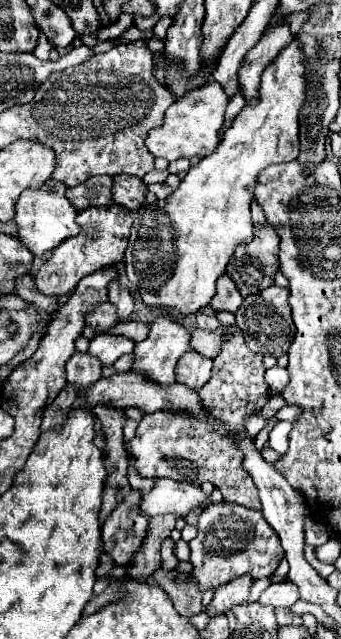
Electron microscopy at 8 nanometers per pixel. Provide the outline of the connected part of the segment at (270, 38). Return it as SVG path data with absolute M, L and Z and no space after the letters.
M282 23L278 27L268 29L258 41L258 45L250 49L250 53L246 53L246 59L242 61L242 69L238 71L238 83L242 89L244 101L258 99L258 85L260 85L260 77L266 65L270 65L270 61L274 61L274 57L278 57L278 53L292 39L294 37L290 33L288 23Z

